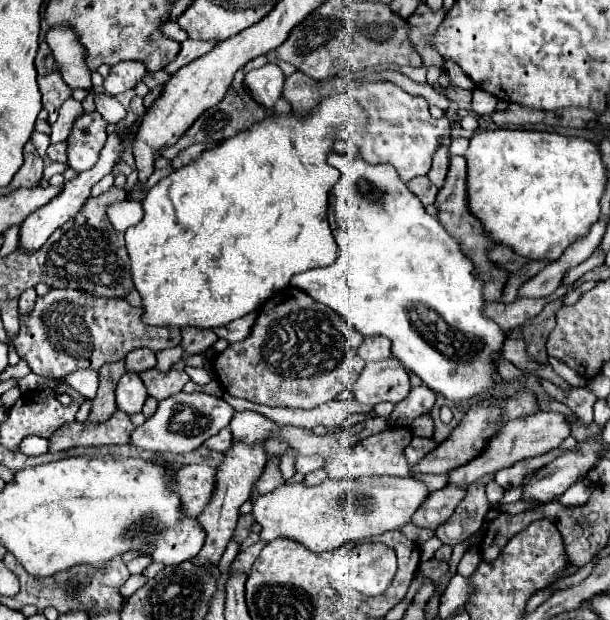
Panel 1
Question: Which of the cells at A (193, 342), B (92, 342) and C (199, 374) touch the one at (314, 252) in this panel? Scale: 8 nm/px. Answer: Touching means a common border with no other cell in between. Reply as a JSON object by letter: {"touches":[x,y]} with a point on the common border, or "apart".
{"A":{"touches":[197,328]},"B":{"touches":[156,325]},"C":"apart"}

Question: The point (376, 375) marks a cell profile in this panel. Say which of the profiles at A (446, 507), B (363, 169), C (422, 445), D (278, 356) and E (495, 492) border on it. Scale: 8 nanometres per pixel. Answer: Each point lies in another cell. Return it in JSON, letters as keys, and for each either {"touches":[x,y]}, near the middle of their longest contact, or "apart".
{"A":"apart","B":{"touches":[400,362]},"C":"apart","D":{"touches":[358,375]},"E":"apart"}

